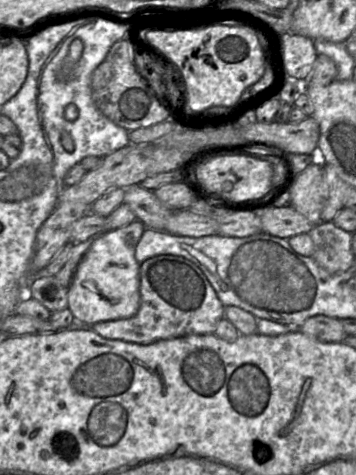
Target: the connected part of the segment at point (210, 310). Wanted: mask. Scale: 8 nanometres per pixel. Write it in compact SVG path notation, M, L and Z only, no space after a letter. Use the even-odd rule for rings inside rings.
M159 255L140 264L140 307L136 315L127 319L110 320L92 325L98 335L137 344L150 344L160 340L190 335L214 334L218 322L224 317L225 307L202 270L193 262L174 255Z

